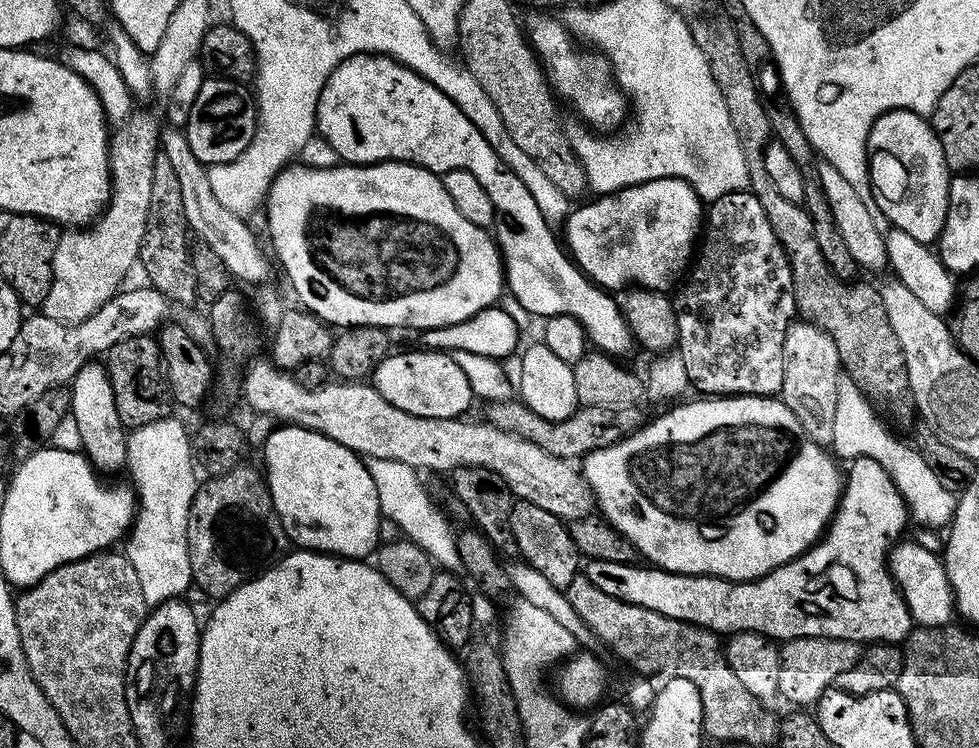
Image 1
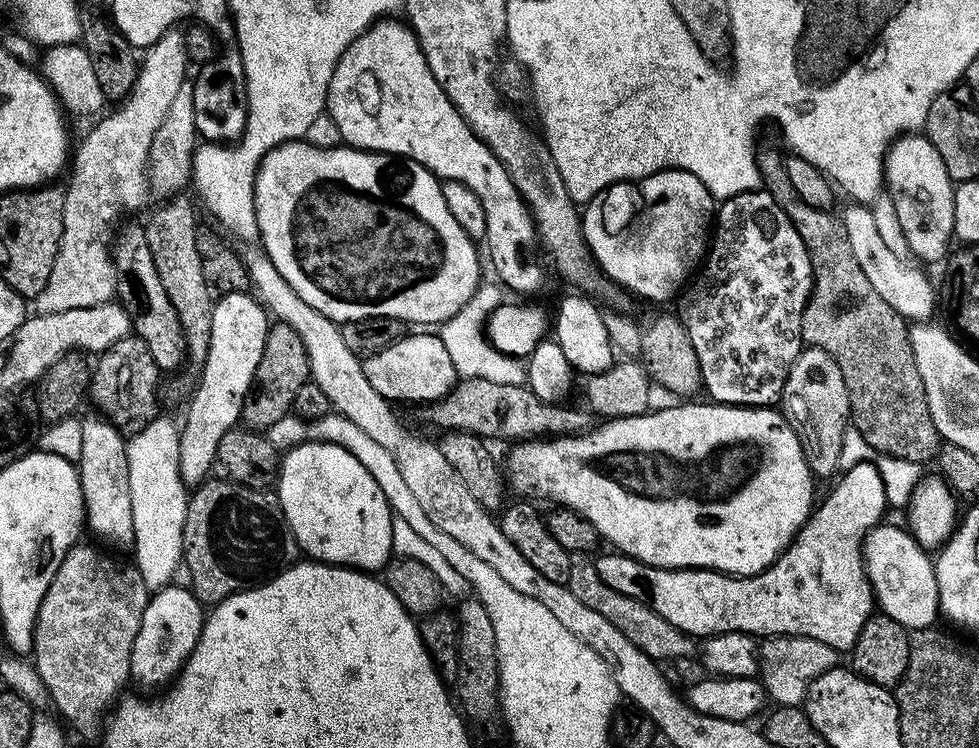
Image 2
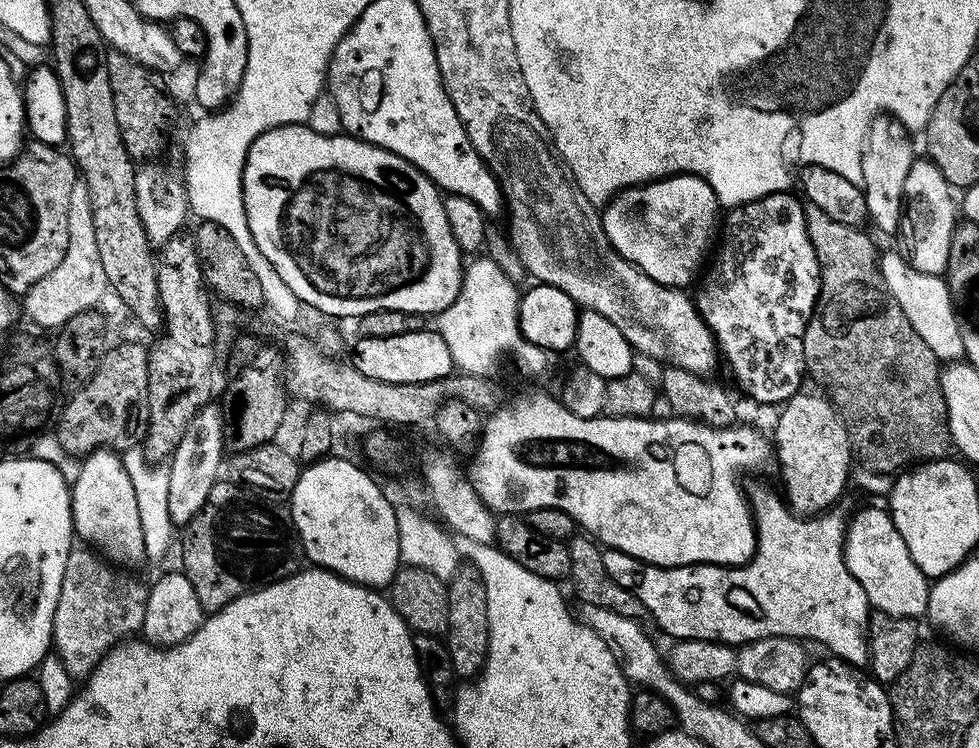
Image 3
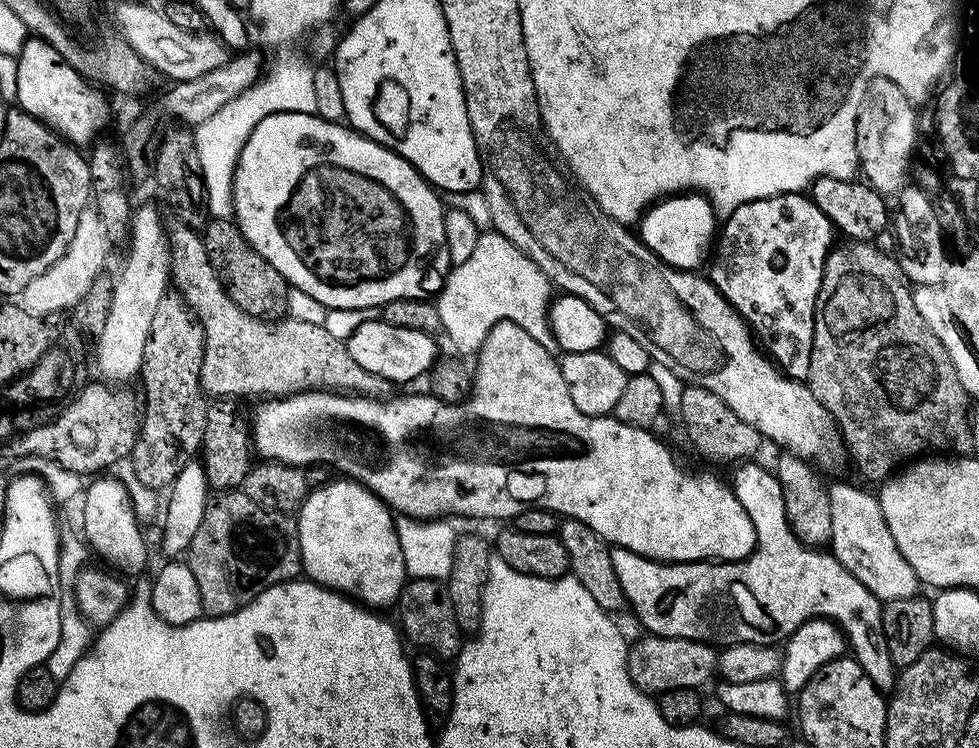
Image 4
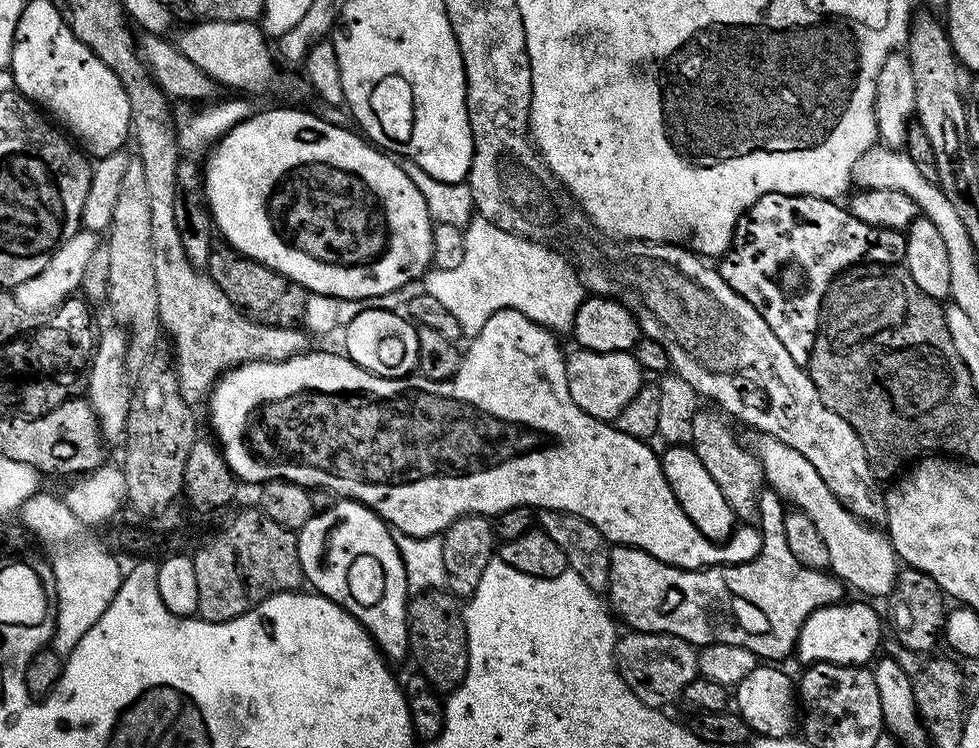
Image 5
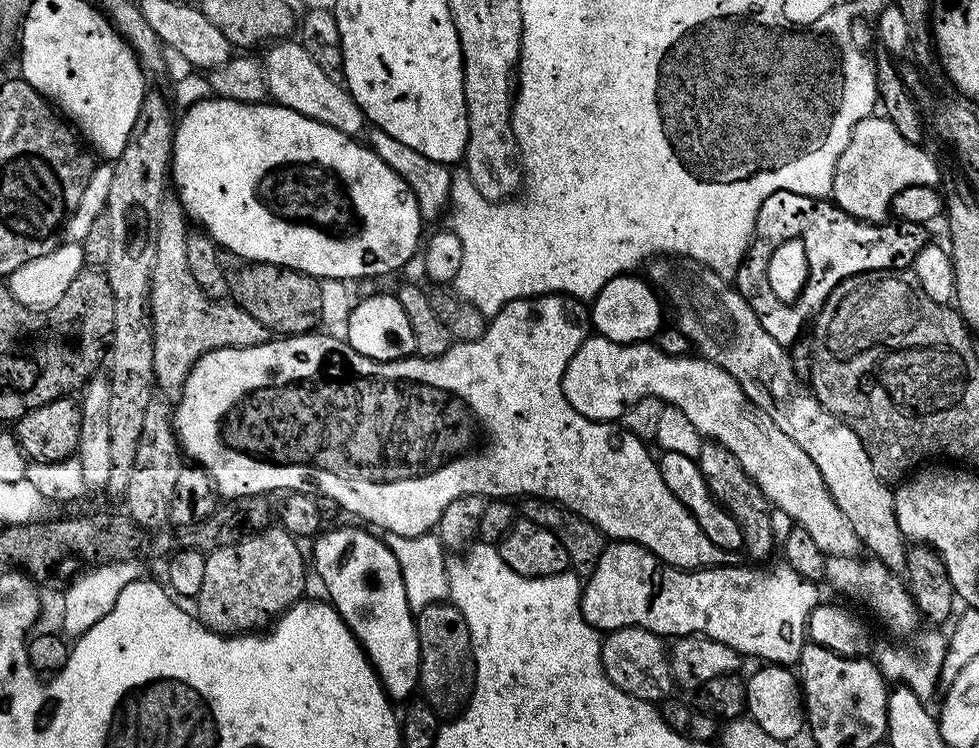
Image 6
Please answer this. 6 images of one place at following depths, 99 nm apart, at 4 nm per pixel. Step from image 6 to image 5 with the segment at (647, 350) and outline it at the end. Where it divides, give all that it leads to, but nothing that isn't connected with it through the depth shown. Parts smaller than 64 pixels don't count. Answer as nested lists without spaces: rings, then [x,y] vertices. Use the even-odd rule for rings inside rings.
[[[588,348],[569,351],[566,356],[570,398],[596,420],[615,421],[616,416],[638,394],[646,376],[632,352],[591,352]],[[753,435],[750,447],[764,467],[764,479],[771,491],[777,492],[785,501],[793,500],[795,507],[805,512],[818,526],[826,547],[830,550],[830,572],[849,589],[857,588],[868,596],[887,597],[896,584],[898,557],[892,548],[892,541],[879,527],[859,520],[843,502],[822,482],[818,470],[798,454],[786,442],[773,436]],[[852,587],[852,588],[851,588]]]

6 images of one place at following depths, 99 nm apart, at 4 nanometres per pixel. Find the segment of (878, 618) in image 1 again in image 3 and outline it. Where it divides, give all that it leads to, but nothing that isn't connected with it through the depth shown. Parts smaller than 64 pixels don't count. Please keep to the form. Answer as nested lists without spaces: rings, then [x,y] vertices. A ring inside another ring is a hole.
[[[760,488],[756,493],[751,493],[750,504],[754,509],[754,519],[756,522],[756,552],[752,559],[746,564],[737,564],[735,566],[725,566],[723,564],[683,564],[680,568],[663,568],[657,564],[647,564],[644,560],[634,558],[630,554],[620,552],[616,548],[604,548],[604,557],[602,558],[602,566],[606,566],[606,574],[610,574],[610,578],[614,578],[614,582],[618,582],[618,586],[622,586],[626,590],[630,590],[630,594],[634,594],[634,598],[638,598],[638,602],[642,602],[645,613],[665,632],[668,636],[673,636],[673,641],[681,640],[717,640],[720,644],[730,644],[739,646],[741,644],[749,644],[751,640],[758,638],[770,638],[771,636],[790,636],[793,640],[801,642],[809,642],[808,640],[817,640],[820,644],[825,644],[829,648],[833,657],[842,659],[847,664],[855,664],[864,666],[868,664],[868,618],[870,615],[870,605],[866,598],[866,590],[862,590],[862,586],[858,582],[858,578],[854,578],[854,574],[850,574],[850,570],[844,561],[844,537],[848,530],[848,520],[846,516],[840,513],[840,510],[829,510],[821,512],[819,516],[809,516],[807,518],[796,515],[787,503],[782,499],[781,493],[776,492],[772,488]]]

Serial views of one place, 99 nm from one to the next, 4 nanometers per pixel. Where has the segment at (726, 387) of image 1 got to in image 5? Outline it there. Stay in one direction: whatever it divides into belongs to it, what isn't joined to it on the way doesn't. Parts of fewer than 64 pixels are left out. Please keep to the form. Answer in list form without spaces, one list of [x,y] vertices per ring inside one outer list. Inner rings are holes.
[[[771,192],[762,198],[758,198],[758,202],[754,202],[744,211],[743,216],[736,224],[736,232],[732,236],[732,247],[724,253],[718,264],[718,271],[722,279],[727,282],[732,289],[742,298],[746,298],[746,302],[750,302],[762,318],[766,319],[766,324],[770,326],[770,330],[774,331],[778,340],[790,353],[790,358],[794,360],[800,367],[807,367],[810,354],[813,352],[814,338],[817,336],[817,326],[820,324],[820,308],[821,302],[824,301],[826,290],[830,286],[832,279],[841,272],[845,272],[848,268],[854,268],[857,264],[899,264],[903,265],[904,255],[906,254],[907,235],[899,228],[879,228],[878,226],[870,226],[866,222],[859,220],[857,216],[852,215],[847,207],[844,208],[840,202],[836,200],[823,200],[821,196],[797,196],[790,192]]]

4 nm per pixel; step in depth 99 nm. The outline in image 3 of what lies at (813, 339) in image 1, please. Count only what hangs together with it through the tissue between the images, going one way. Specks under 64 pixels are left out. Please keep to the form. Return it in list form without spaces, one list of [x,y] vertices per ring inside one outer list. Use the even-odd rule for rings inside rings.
[[[801,390],[789,398],[779,409],[776,440],[774,436],[774,460],[780,463],[786,503],[796,515],[805,518],[819,516],[821,512],[839,505],[836,503],[848,484],[848,471],[854,465],[848,427],[844,425],[844,419],[832,405],[831,399],[823,391],[820,392]]]

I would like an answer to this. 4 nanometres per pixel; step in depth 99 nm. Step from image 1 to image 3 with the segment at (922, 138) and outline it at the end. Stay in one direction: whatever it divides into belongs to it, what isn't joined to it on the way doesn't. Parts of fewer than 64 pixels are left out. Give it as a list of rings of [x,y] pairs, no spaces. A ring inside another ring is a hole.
[[[927,158],[913,159],[910,174],[906,174],[902,228],[905,233],[908,231],[906,258],[922,274],[944,276],[948,271],[950,238],[958,223],[958,204],[952,201],[952,195],[952,185],[936,164]]]

